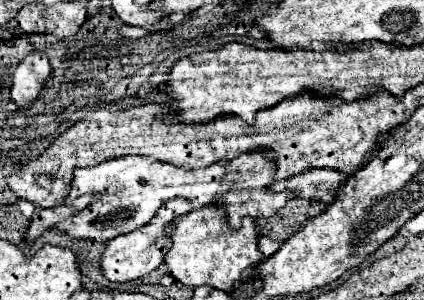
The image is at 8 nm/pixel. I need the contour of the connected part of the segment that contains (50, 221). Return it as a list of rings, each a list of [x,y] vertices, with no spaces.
[[[56,206],[56,208],[36,208],[34,218],[30,222],[30,228],[26,230],[24,238],[32,244],[44,230],[54,228],[62,218],[72,216],[76,210],[72,206]]]

